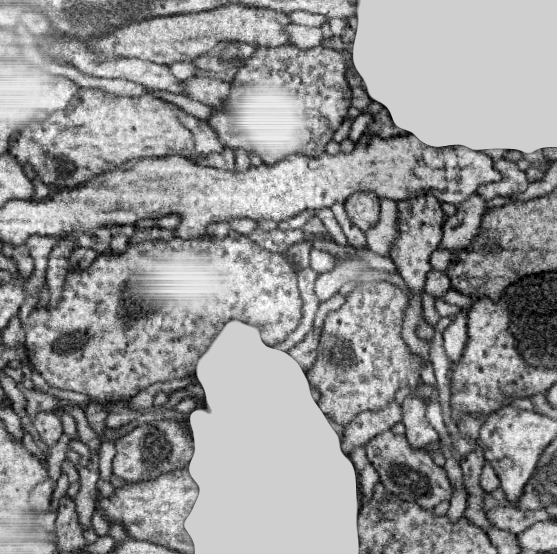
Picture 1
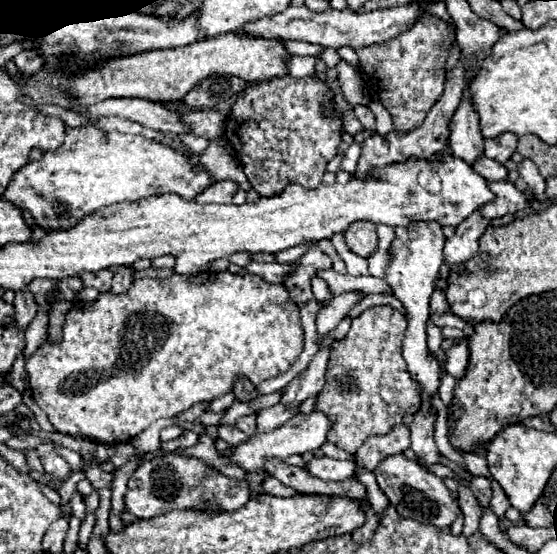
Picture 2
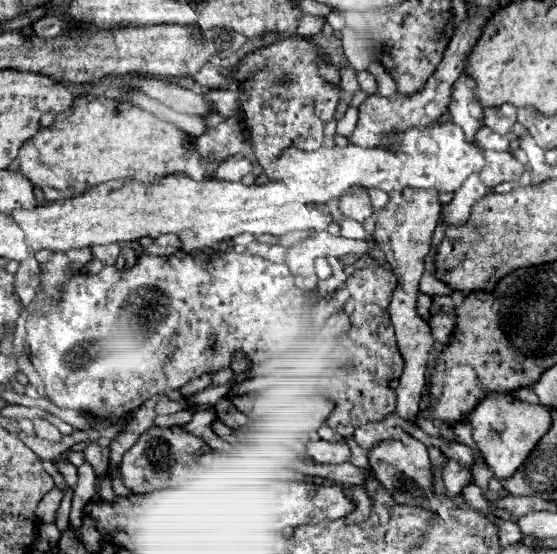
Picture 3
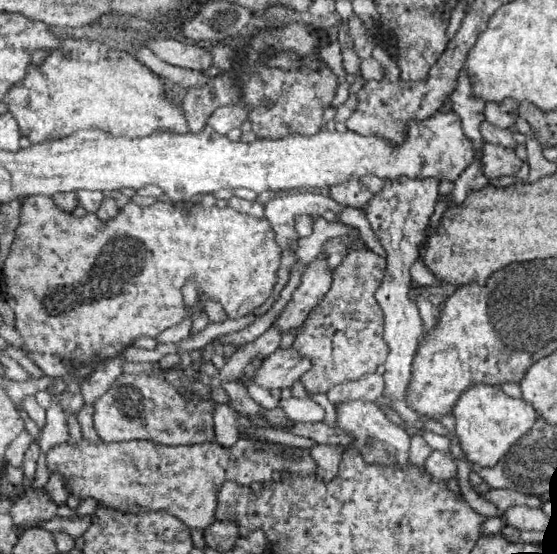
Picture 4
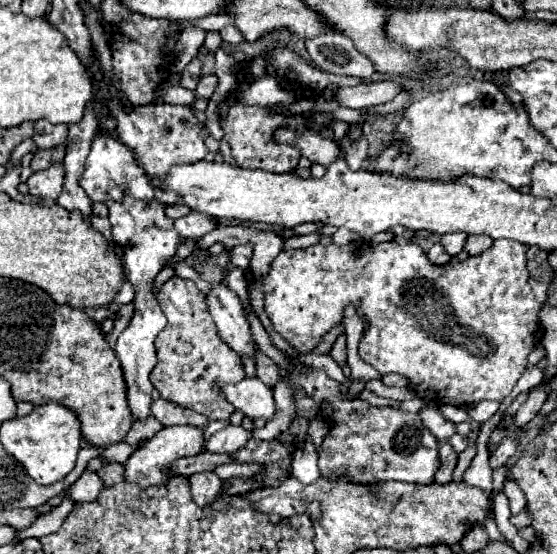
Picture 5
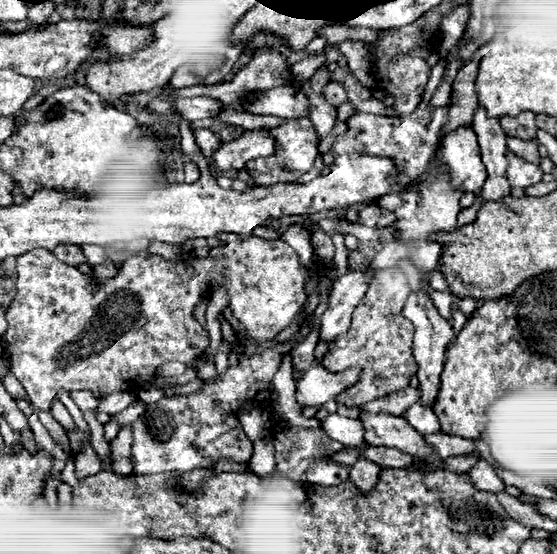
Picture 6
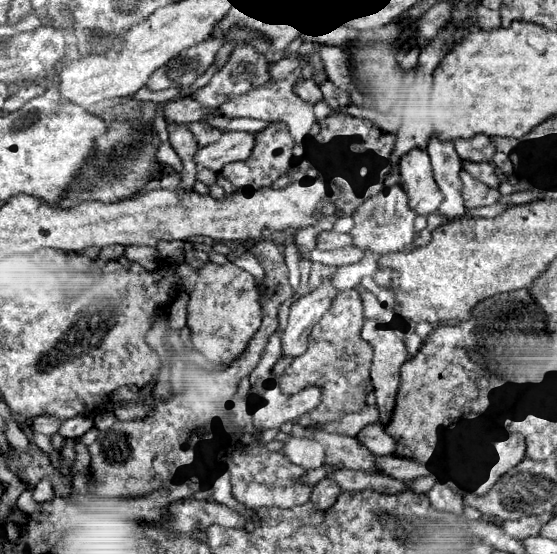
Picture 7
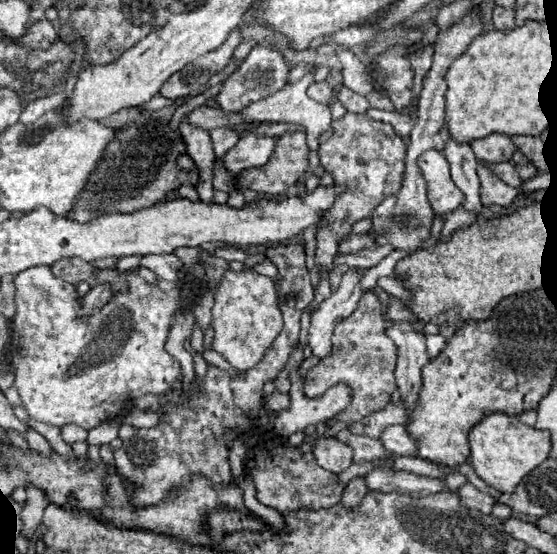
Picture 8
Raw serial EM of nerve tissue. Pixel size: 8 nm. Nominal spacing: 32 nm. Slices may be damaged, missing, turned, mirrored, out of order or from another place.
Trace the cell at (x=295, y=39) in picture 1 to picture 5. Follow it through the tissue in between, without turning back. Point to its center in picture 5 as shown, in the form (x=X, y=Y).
(x=230, y=35)

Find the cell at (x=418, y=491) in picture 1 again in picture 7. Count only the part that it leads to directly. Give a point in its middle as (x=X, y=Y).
(x=339, y=451)

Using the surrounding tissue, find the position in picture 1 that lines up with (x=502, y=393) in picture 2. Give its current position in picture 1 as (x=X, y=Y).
(x=495, y=373)

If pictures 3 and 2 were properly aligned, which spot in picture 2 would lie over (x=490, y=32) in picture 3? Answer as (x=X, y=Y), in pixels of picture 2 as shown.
(x=487, y=64)

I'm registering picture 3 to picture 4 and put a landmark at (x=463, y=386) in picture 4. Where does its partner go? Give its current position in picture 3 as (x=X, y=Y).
(x=478, y=395)

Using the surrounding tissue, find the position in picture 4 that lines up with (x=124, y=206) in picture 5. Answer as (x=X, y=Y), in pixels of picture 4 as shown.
(x=423, y=183)

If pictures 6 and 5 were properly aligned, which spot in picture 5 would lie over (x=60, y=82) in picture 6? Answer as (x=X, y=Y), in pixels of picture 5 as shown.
(x=484, y=72)

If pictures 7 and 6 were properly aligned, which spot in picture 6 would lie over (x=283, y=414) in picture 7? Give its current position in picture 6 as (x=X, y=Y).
(x=326, y=392)

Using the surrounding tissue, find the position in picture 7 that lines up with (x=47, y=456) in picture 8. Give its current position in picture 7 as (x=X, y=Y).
(x=21, y=446)

